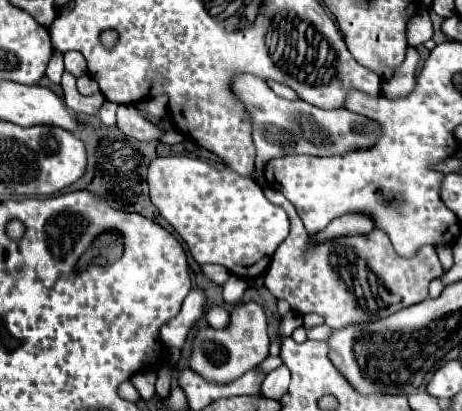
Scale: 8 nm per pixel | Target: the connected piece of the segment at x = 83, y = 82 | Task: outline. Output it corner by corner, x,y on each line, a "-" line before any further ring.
85,74
85,76
77,78
77,90
83,96
91,96
91,94
97,94
99,92
99,86
97,86
97,82
89,74

